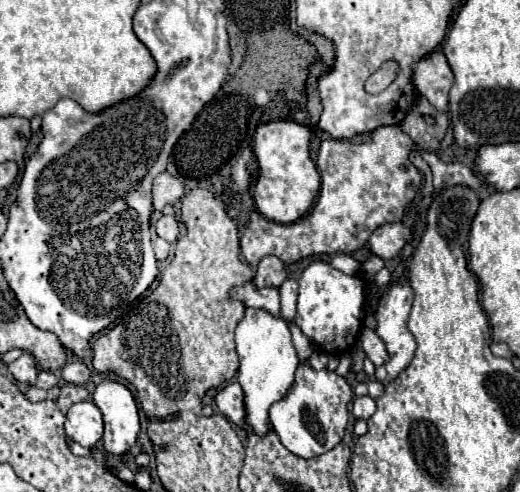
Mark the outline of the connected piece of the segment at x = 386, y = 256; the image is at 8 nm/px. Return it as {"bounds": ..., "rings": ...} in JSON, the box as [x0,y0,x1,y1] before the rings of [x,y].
{"bounds":[368,224,412,260],"rings":[[[384,224],[376,228],[368,240],[368,248],[372,254],[376,254],[382,260],[392,260],[400,254],[404,244],[412,238],[412,232],[406,224]]]}

